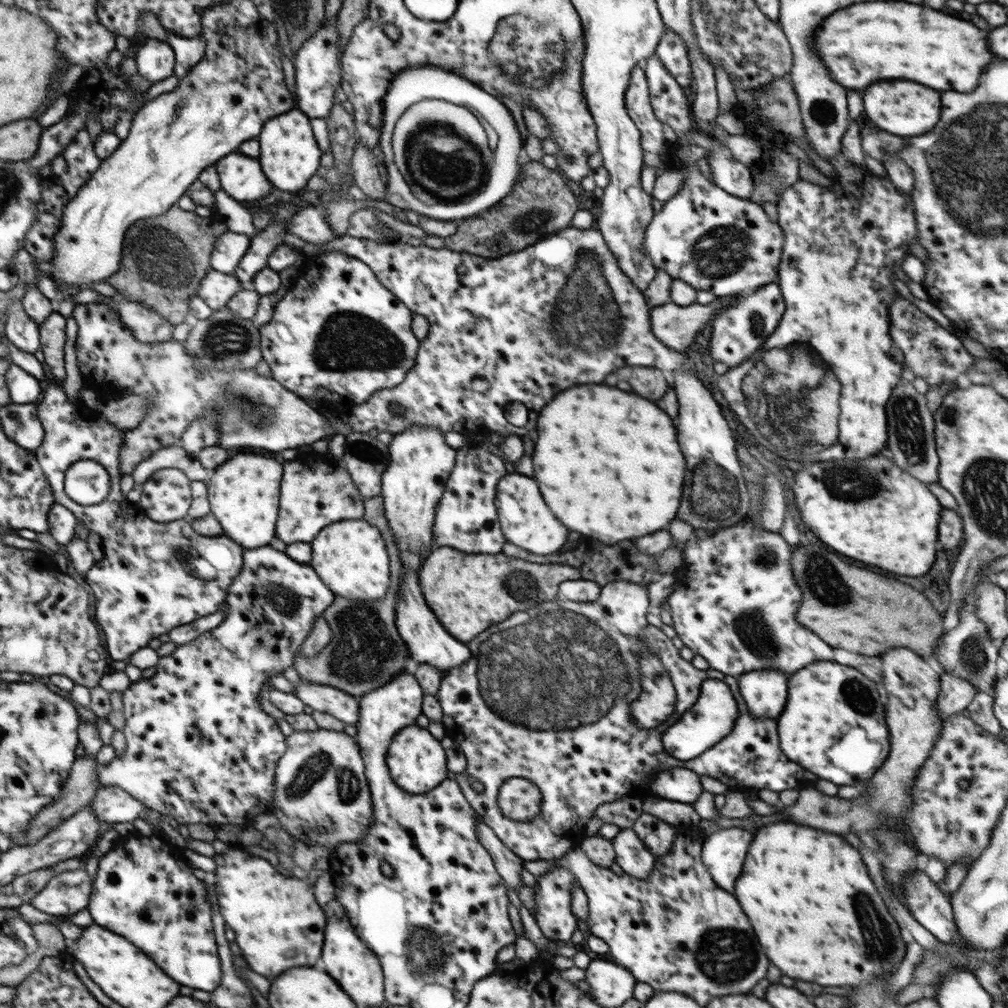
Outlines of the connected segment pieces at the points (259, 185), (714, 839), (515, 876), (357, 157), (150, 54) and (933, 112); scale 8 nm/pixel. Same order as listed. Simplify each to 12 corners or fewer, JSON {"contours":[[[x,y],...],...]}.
{"contours":[[[231,153],[214,164],[221,188],[242,204],[268,202],[260,162]],[[718,829],[705,836],[702,862],[734,895],[754,834]],[[480,818],[475,832],[506,886],[518,892],[524,860]],[[357,142],[351,162],[354,183],[368,200],[384,200],[384,171],[372,149]],[[143,40],[138,74],[152,84],[175,74],[175,50]],[[910,80],[864,90],[868,118],[896,136],[940,120],[940,92]]]}

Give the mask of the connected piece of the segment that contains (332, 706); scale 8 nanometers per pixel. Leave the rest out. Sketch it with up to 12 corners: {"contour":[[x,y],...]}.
{"contour":[[300,680],[305,706],[356,725],[359,700],[340,689]]}

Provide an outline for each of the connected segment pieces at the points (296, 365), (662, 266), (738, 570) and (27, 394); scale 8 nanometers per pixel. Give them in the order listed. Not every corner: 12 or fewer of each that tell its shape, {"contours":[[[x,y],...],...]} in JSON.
{"contours":[[[324,252],[259,327],[272,378],[363,404],[416,365],[412,309]],[[696,164],[644,254],[717,297],[775,283],[784,235]],[[745,519],[682,550],[678,638],[739,677],[834,652],[792,546]],[[10,364],[5,376],[12,403],[37,403],[40,380]]]}

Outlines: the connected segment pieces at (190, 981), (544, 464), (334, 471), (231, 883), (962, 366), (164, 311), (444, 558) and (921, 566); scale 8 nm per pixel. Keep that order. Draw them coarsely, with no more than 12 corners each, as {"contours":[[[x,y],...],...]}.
{"contours":[[[137,831],[99,859],[94,923],[172,980],[222,981],[204,884]],[[606,386],[538,418],[534,480],[600,542],[667,528],[686,460],[654,402]],[[283,461],[275,537],[364,516],[342,464]],[[230,846],[220,914],[248,967],[314,966],[326,915],[314,885]],[[903,296],[890,336],[928,386],[952,382],[975,358]],[[178,205],[136,220],[103,282],[170,324],[211,270],[226,222]],[[433,548],[428,606],[462,642],[580,580],[564,564]],[[881,454],[790,482],[836,552],[922,576],[943,506]]]}

